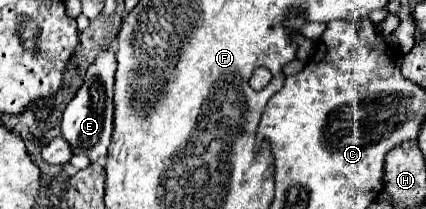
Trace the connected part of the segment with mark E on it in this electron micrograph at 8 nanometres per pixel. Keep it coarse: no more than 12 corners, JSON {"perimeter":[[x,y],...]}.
{"perimeter":[[114,47],[98,55],[62,115],[62,137],[90,161],[112,137]]}

